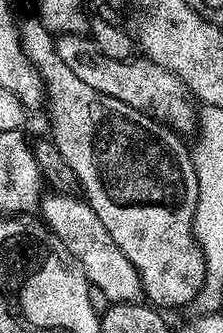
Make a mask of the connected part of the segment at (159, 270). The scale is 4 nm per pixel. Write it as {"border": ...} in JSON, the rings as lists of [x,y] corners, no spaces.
{"border":[[[22,17],[19,25],[25,54],[45,85],[47,107],[53,117],[53,143],[81,181],[84,201],[89,203],[95,216],[99,216],[103,228],[111,232],[111,240],[119,244],[119,252],[123,252],[123,256],[135,264],[144,297],[154,307],[185,306],[188,302],[190,305],[203,288],[206,275],[205,257],[193,235],[199,184],[190,147],[185,147],[181,143],[184,142],[182,135],[166,123],[131,108],[131,104],[123,104],[123,100],[115,100],[115,96],[95,92],[91,84],[79,80],[79,76],[75,76],[75,72],[63,64],[54,35],[49,33],[40,18]]]}

